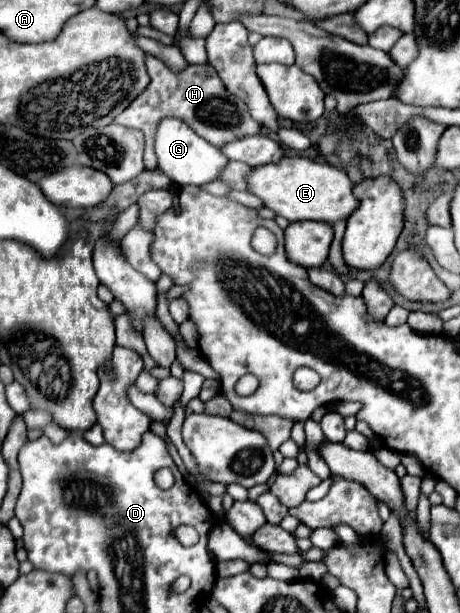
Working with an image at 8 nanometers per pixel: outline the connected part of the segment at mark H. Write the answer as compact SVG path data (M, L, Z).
M153 55L145 57L145 65L151 77L149 87L133 101L117 119L115 123L131 129L139 129L145 135L145 169L157 169L157 155L153 149L157 125L165 117L177 117L185 121L199 137L209 141L215 147L225 147L227 143L239 141L249 135L261 133L263 125L259 121L253 121L249 117L249 107L239 97L233 97L223 85L223 81L217 77L217 71L205 63L205 65L189 65L181 73L173 73L163 61L159 61Z

